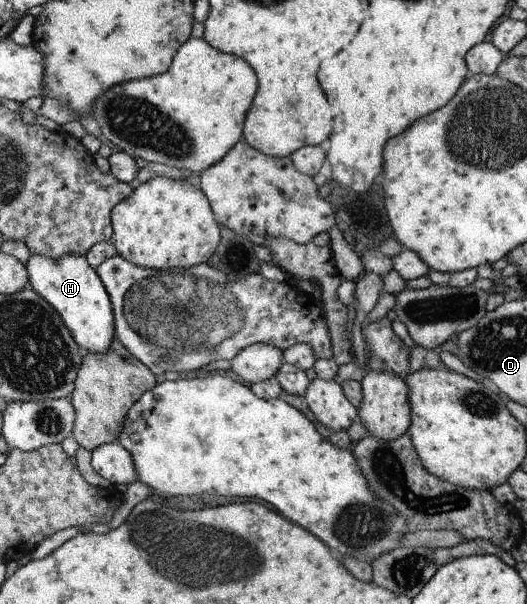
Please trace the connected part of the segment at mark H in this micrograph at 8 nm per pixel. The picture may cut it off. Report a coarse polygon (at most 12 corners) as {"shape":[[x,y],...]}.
{"shape":[[31,255],[30,287],[76,343],[115,341],[107,287],[87,258]]}

